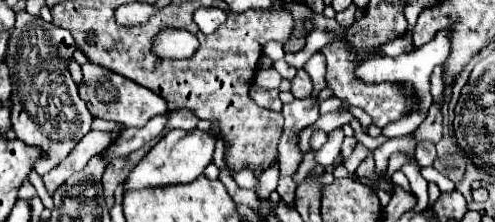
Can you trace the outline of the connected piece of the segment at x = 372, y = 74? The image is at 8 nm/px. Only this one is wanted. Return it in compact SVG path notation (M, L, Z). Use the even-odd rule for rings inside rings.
M452 27L442 29L440 33L436 33L436 37L428 43L424 43L422 47L416 47L410 53L402 53L398 57L370 57L368 61L364 61L358 69L356 75L364 81L364 83L382 83L382 81L406 81L410 85L414 85L414 95L416 95L417 107L416 112L426 113L428 107L432 105L432 95L430 95L430 75L434 71L436 65L444 65L444 61L448 59L450 53L450 35L452 35Z

